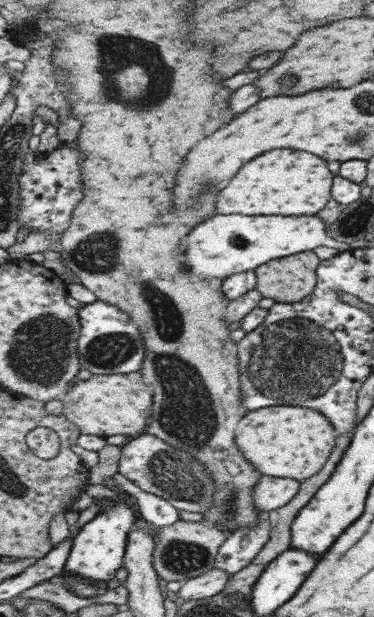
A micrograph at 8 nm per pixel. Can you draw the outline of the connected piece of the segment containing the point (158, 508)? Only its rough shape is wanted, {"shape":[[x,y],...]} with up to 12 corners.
{"shape":[[120,473],[112,479],[136,499],[142,518],[162,528],[180,520],[168,500],[142,491]]}

